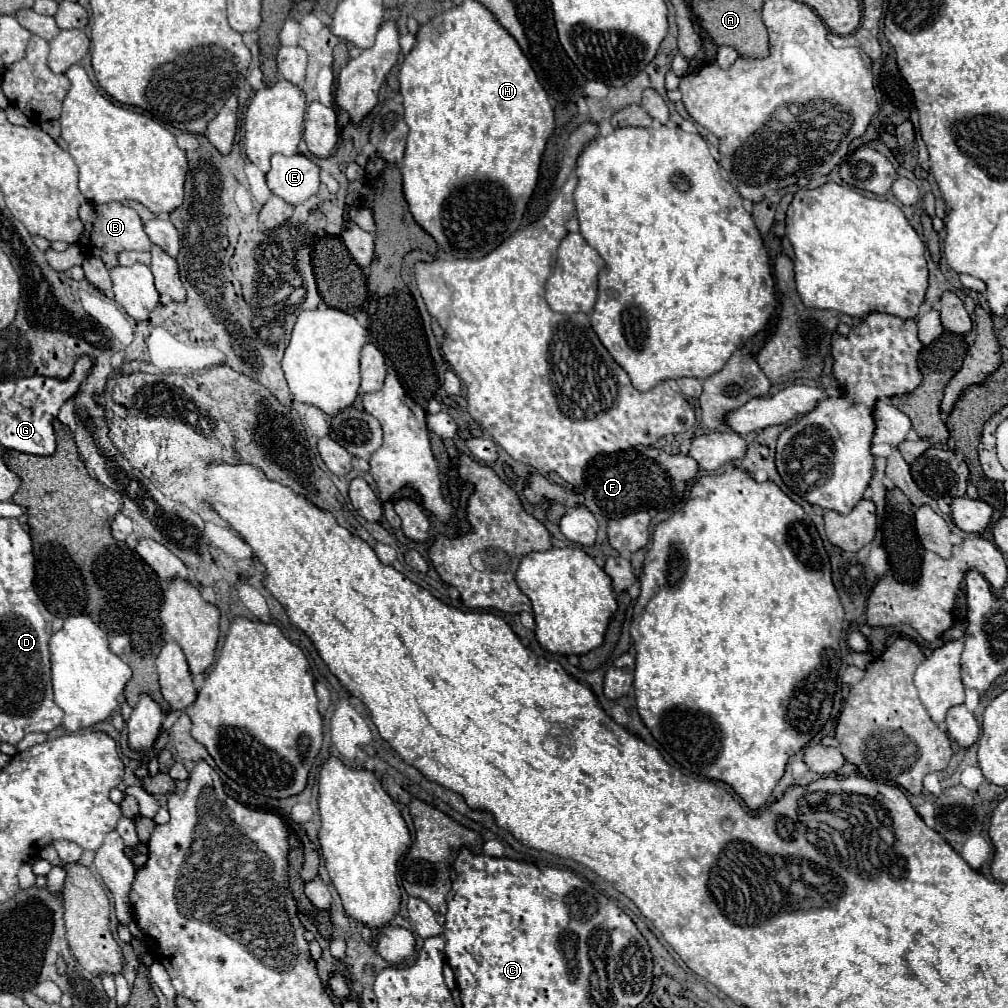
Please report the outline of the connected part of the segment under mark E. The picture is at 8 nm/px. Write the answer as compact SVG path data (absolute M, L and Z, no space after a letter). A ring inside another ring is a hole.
M273 155L271 157L271 169L267 171L267 185L273 191L273 195L281 197L289 205L297 205L305 199L309 199L319 189L319 167L311 163L305 155Z

